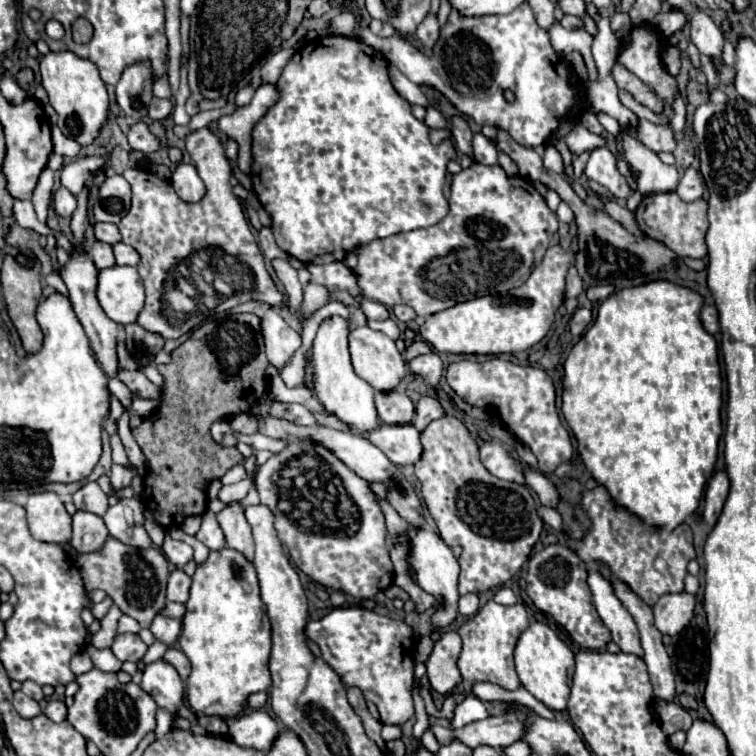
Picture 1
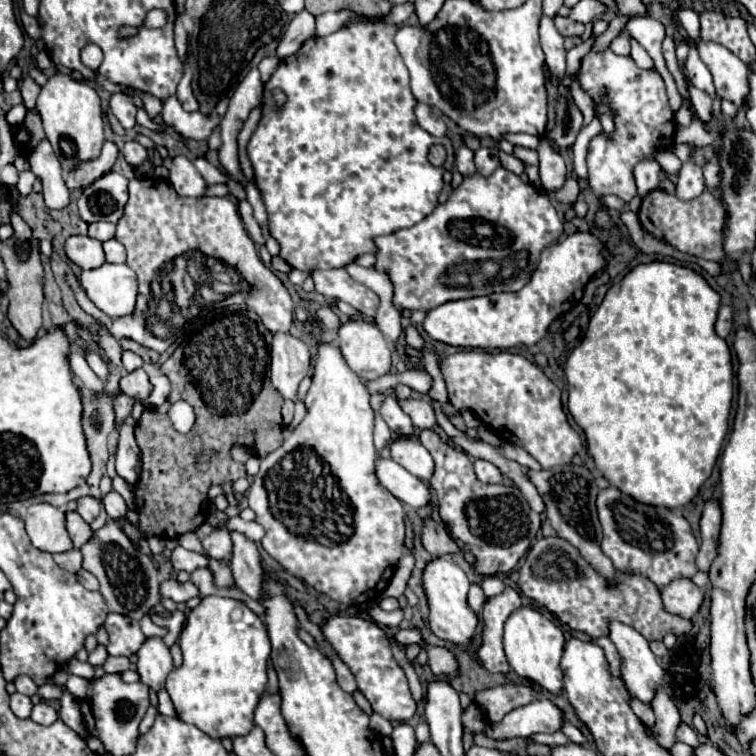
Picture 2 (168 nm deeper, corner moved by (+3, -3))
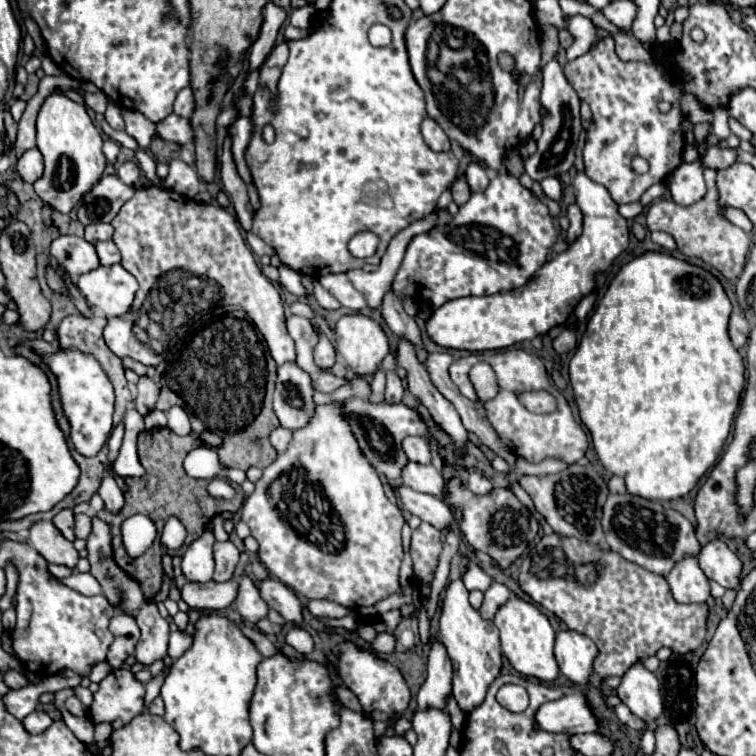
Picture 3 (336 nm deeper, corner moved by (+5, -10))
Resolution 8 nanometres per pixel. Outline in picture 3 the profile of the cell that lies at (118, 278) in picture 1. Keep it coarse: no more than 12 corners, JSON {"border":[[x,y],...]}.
{"border":[[121,264],[81,274],[77,288],[107,318],[131,308],[139,284]]}

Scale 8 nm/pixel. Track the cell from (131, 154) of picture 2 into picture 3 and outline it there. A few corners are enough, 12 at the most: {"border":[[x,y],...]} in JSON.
{"border":[[133,162],[117,168],[119,180],[133,186],[139,180],[141,170]]}

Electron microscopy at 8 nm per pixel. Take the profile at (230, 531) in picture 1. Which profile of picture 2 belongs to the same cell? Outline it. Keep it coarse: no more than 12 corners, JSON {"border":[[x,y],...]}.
{"border":[[231,531],[235,585],[261,601],[263,565],[257,545]]}

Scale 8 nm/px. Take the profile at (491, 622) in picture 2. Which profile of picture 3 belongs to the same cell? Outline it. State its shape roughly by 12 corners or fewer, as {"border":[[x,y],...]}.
{"border":[[493,582],[485,590],[481,616],[493,620],[497,608],[509,600],[507,586]]}

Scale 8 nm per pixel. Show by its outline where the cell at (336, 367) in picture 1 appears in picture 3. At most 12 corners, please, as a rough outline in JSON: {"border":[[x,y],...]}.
{"border":[[341,404],[317,406],[241,520],[273,578],[365,608],[403,516]]}

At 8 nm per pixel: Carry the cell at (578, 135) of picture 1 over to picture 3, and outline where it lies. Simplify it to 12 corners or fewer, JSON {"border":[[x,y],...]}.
{"border":[[709,148],[701,158],[703,166],[727,168],[737,160],[737,152]]}

